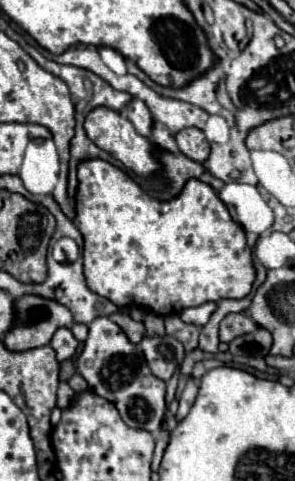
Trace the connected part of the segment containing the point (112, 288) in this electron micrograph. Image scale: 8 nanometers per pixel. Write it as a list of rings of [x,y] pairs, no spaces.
[[[101,159],[81,163],[77,177],[77,227],[85,239],[85,277],[93,293],[119,307],[143,307],[159,315],[179,313],[207,301],[221,301],[227,297],[243,299],[249,295],[255,281],[255,269],[251,249],[245,243],[245,231],[231,219],[225,203],[221,203],[219,195],[209,185],[191,179],[177,199],[159,203],[143,193],[127,173]]]

